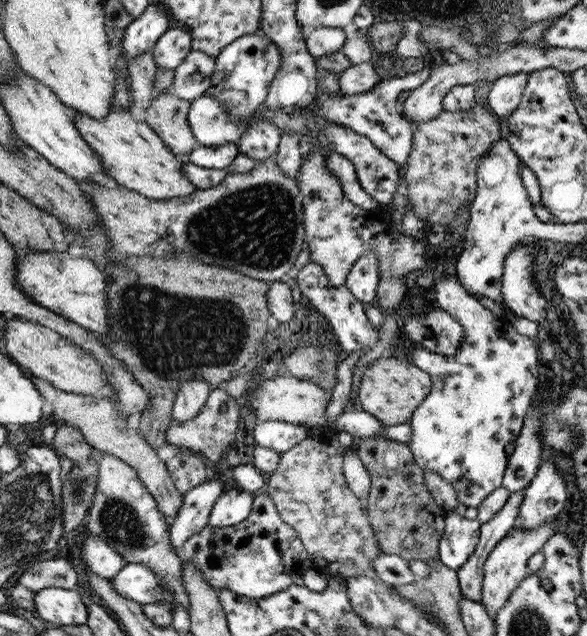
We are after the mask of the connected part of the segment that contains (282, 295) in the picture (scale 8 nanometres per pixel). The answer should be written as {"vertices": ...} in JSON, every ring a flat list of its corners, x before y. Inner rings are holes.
{"vertices":[[287,279,276,280,270,283,266,292,266,300,270,314,280,323,288,323,294,319,295,304,297,302,296,292]]}

